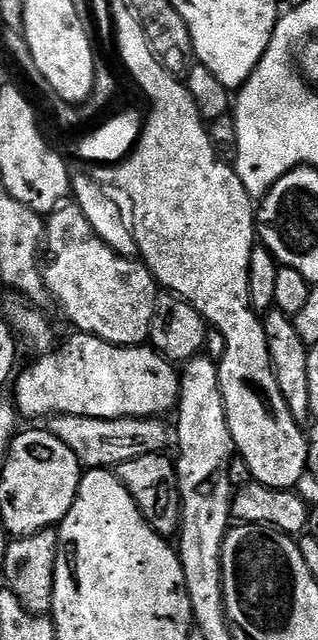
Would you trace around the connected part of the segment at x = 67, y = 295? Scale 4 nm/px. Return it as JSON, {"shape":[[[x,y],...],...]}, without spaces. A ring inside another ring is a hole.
{"shape":[[[62,205],[48,216],[43,240],[43,266],[46,292],[61,306],[61,311],[82,335],[94,335],[120,347],[139,347],[149,339],[151,321],[159,294],[159,284],[144,262],[115,253],[91,229],[91,221],[75,205]]]}

